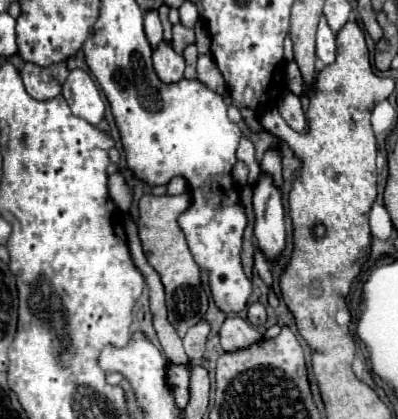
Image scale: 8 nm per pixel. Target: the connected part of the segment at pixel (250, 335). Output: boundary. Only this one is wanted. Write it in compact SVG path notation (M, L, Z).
M229 317L220 331L220 344L225 352L239 351L261 340L261 333L241 317Z

